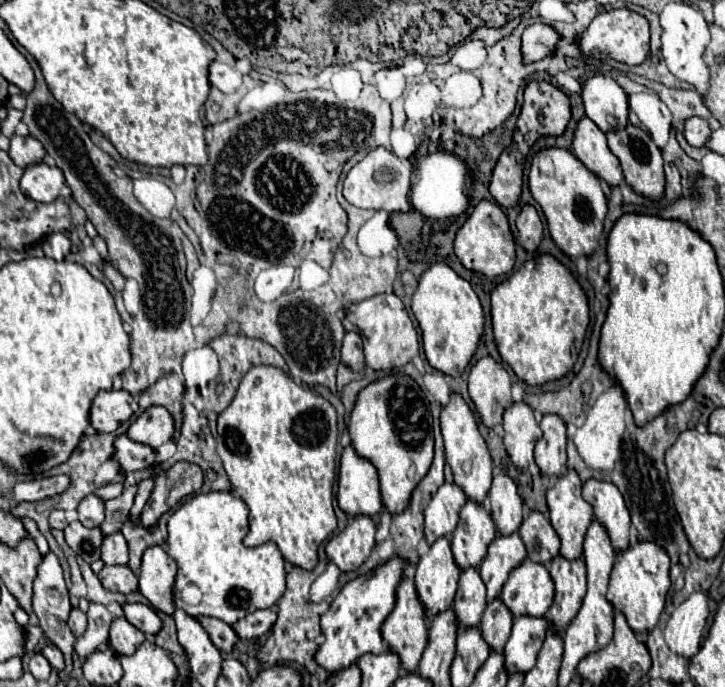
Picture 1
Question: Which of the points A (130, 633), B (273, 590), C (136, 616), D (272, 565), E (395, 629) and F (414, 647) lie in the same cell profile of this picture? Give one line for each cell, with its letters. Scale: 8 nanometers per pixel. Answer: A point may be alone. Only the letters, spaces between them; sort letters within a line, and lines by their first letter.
A
B D
C
E F

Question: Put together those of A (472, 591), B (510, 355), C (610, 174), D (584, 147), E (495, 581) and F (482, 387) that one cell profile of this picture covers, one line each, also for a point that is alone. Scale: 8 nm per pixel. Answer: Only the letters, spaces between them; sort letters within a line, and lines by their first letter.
A
B
C D
E
F

